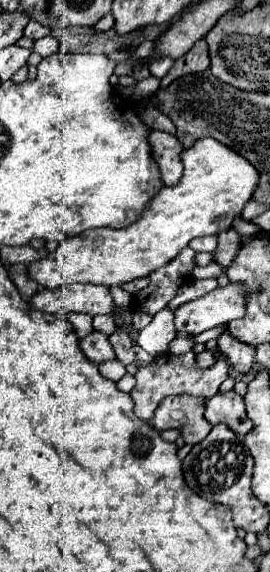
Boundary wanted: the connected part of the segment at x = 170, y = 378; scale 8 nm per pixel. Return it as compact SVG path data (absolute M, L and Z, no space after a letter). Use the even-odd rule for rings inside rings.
M187 352L183 356L159 356L155 358L153 364L149 364L147 368L139 368L137 372L137 386L131 390L131 398L135 402L135 414L141 420L151 420L155 408L159 406L157 402L161 402L167 396L177 396L177 394L189 394L189 396L199 396L199 398L211 398L221 382L225 382L227 378L227 362L225 360L217 360L215 366L211 366L209 370L197 370L195 364L195 354Z

